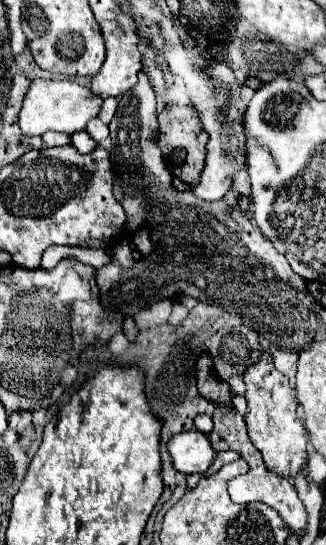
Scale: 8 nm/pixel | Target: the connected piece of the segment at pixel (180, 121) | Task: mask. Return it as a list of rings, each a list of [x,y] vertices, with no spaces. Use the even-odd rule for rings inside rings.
[[[169,106],[159,114],[159,148],[167,156],[171,172],[189,184],[191,188],[199,184],[199,174],[205,166],[205,144],[209,136],[197,118],[197,112],[191,106]]]

